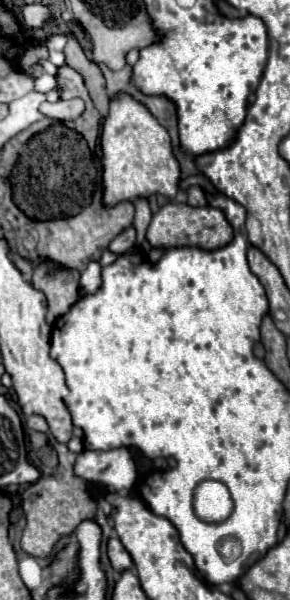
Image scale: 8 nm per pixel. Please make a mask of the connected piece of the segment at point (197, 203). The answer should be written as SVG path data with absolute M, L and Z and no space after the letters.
M190 187L188 189L188 205L190 207L202 207L202 205L208 205L206 201L206 195L200 187Z

